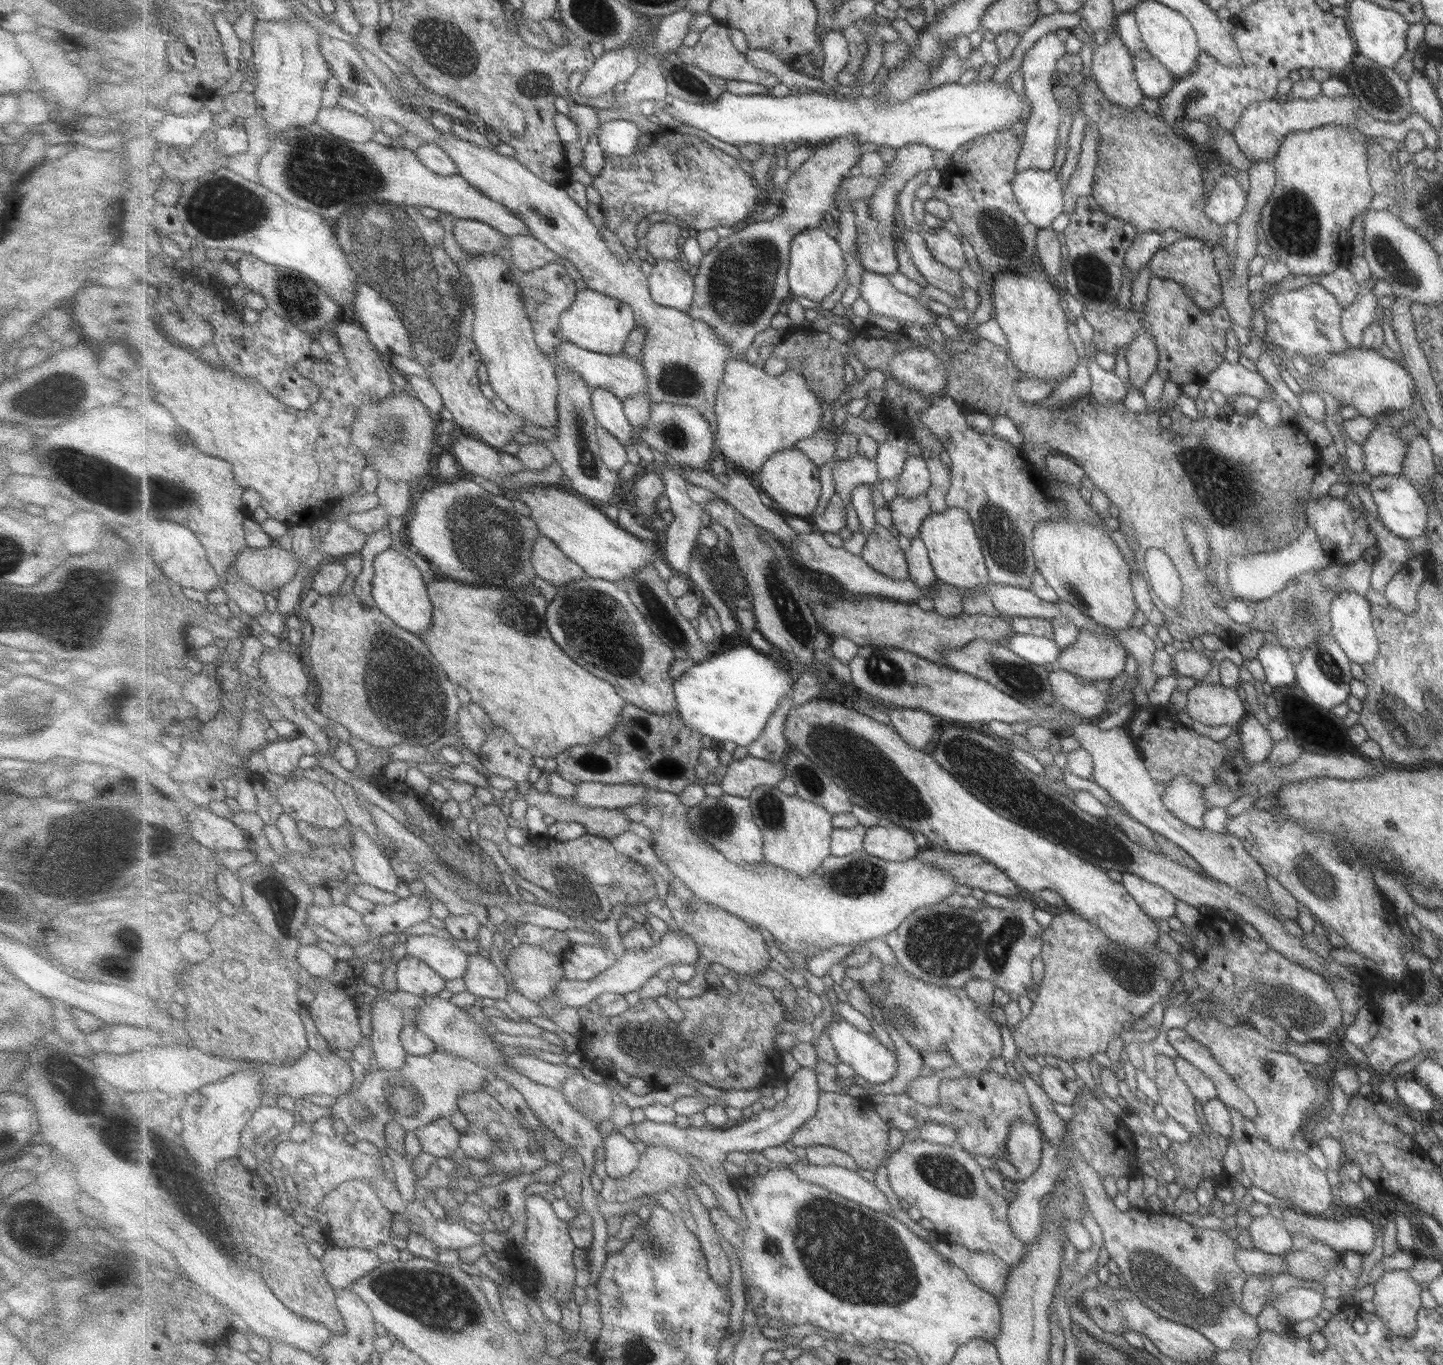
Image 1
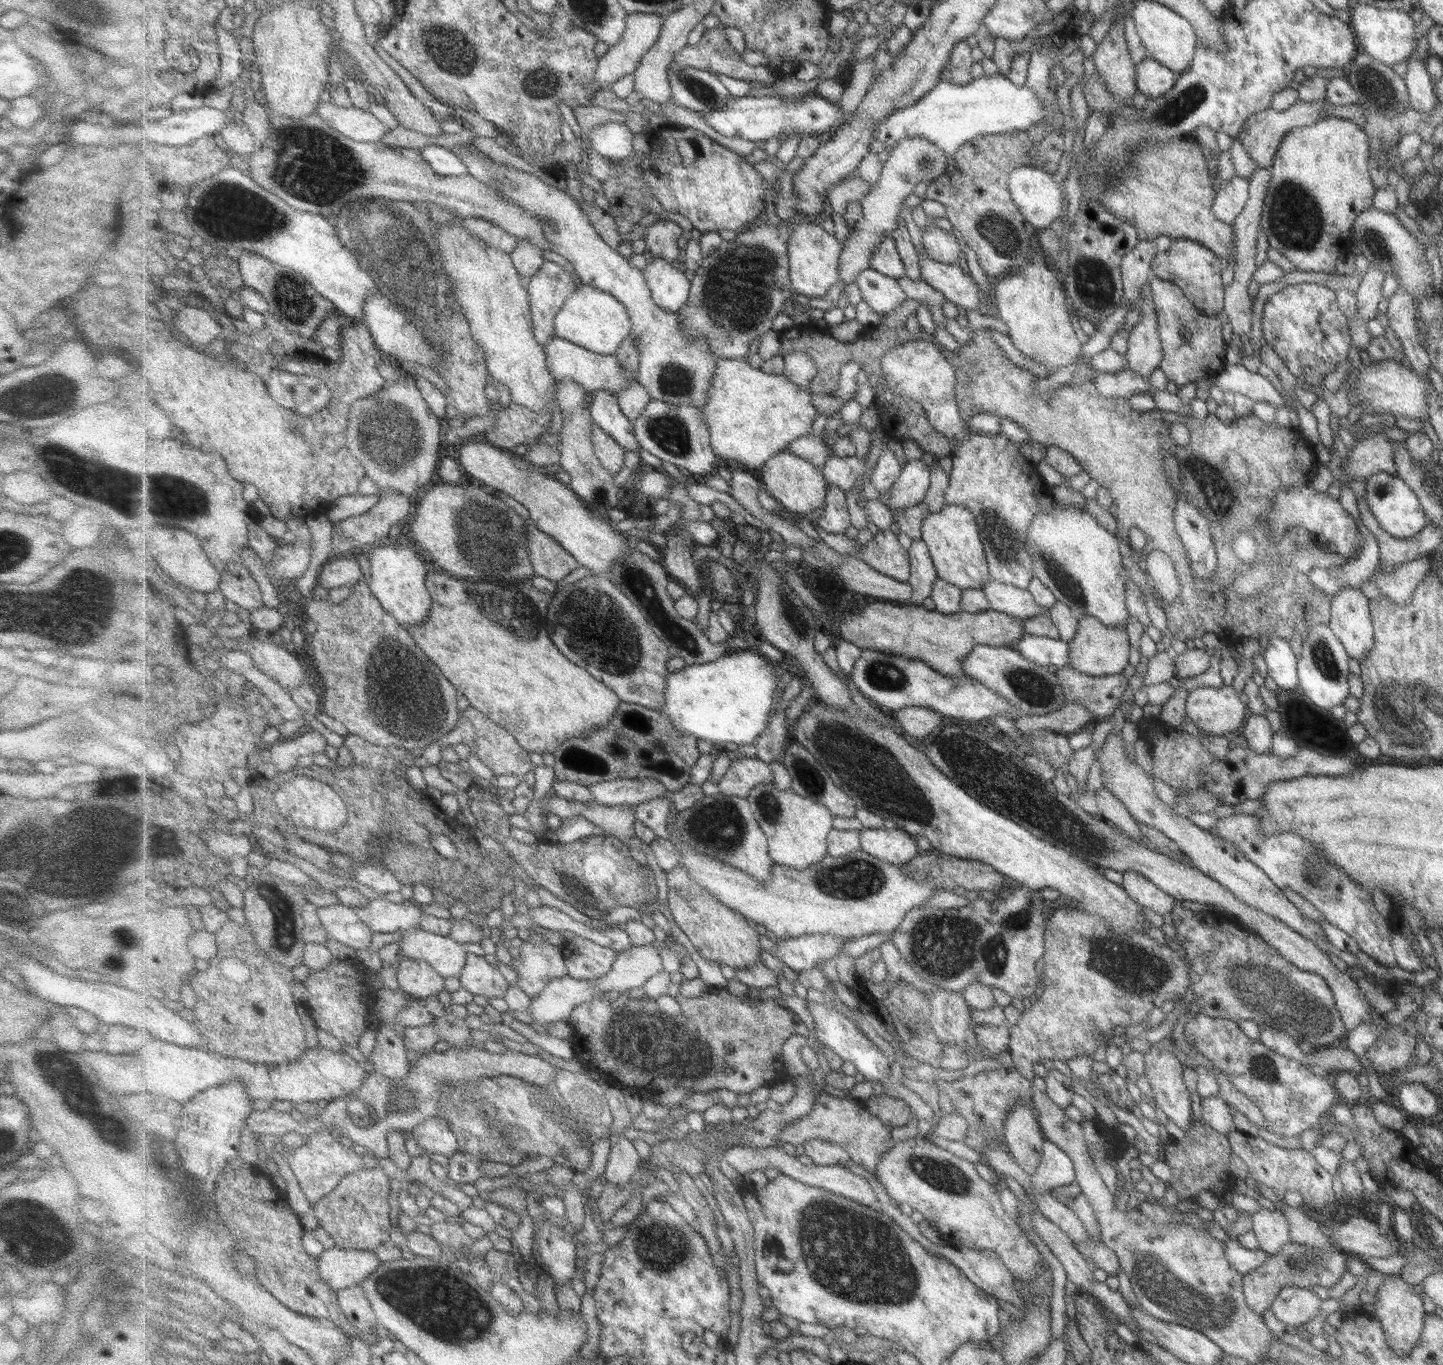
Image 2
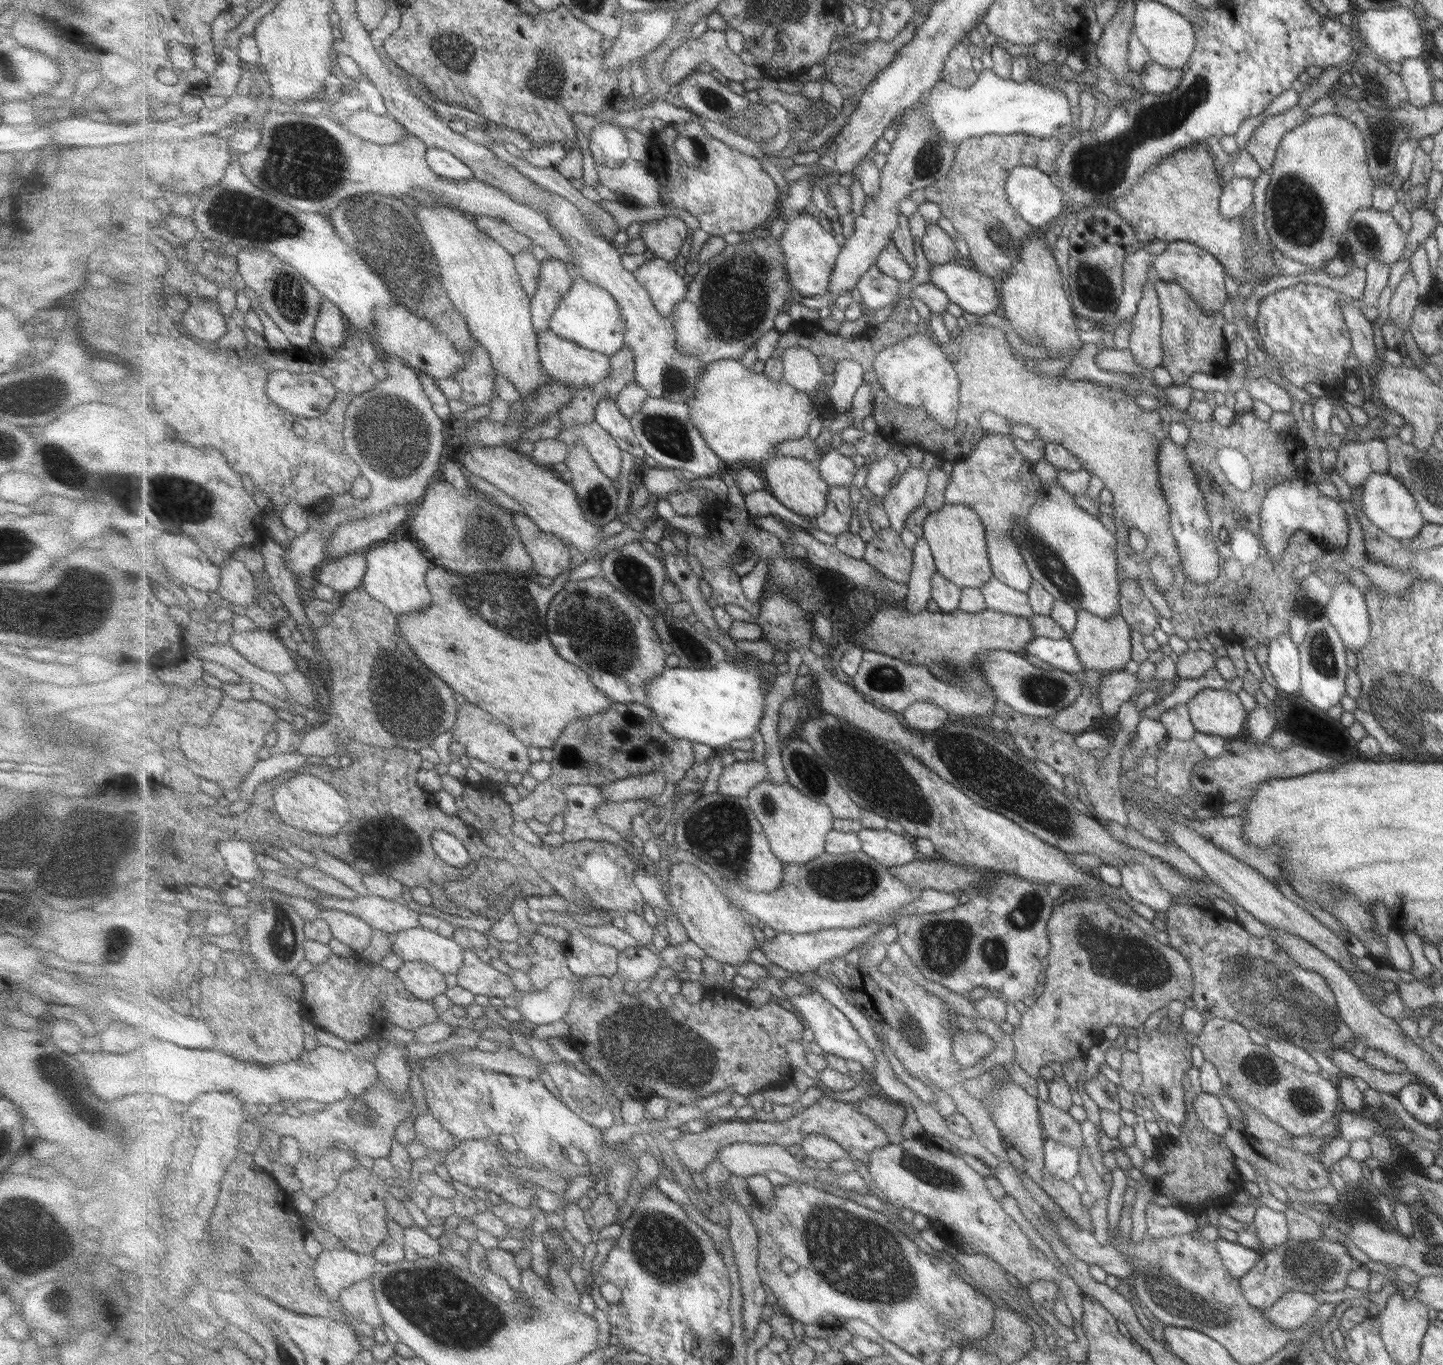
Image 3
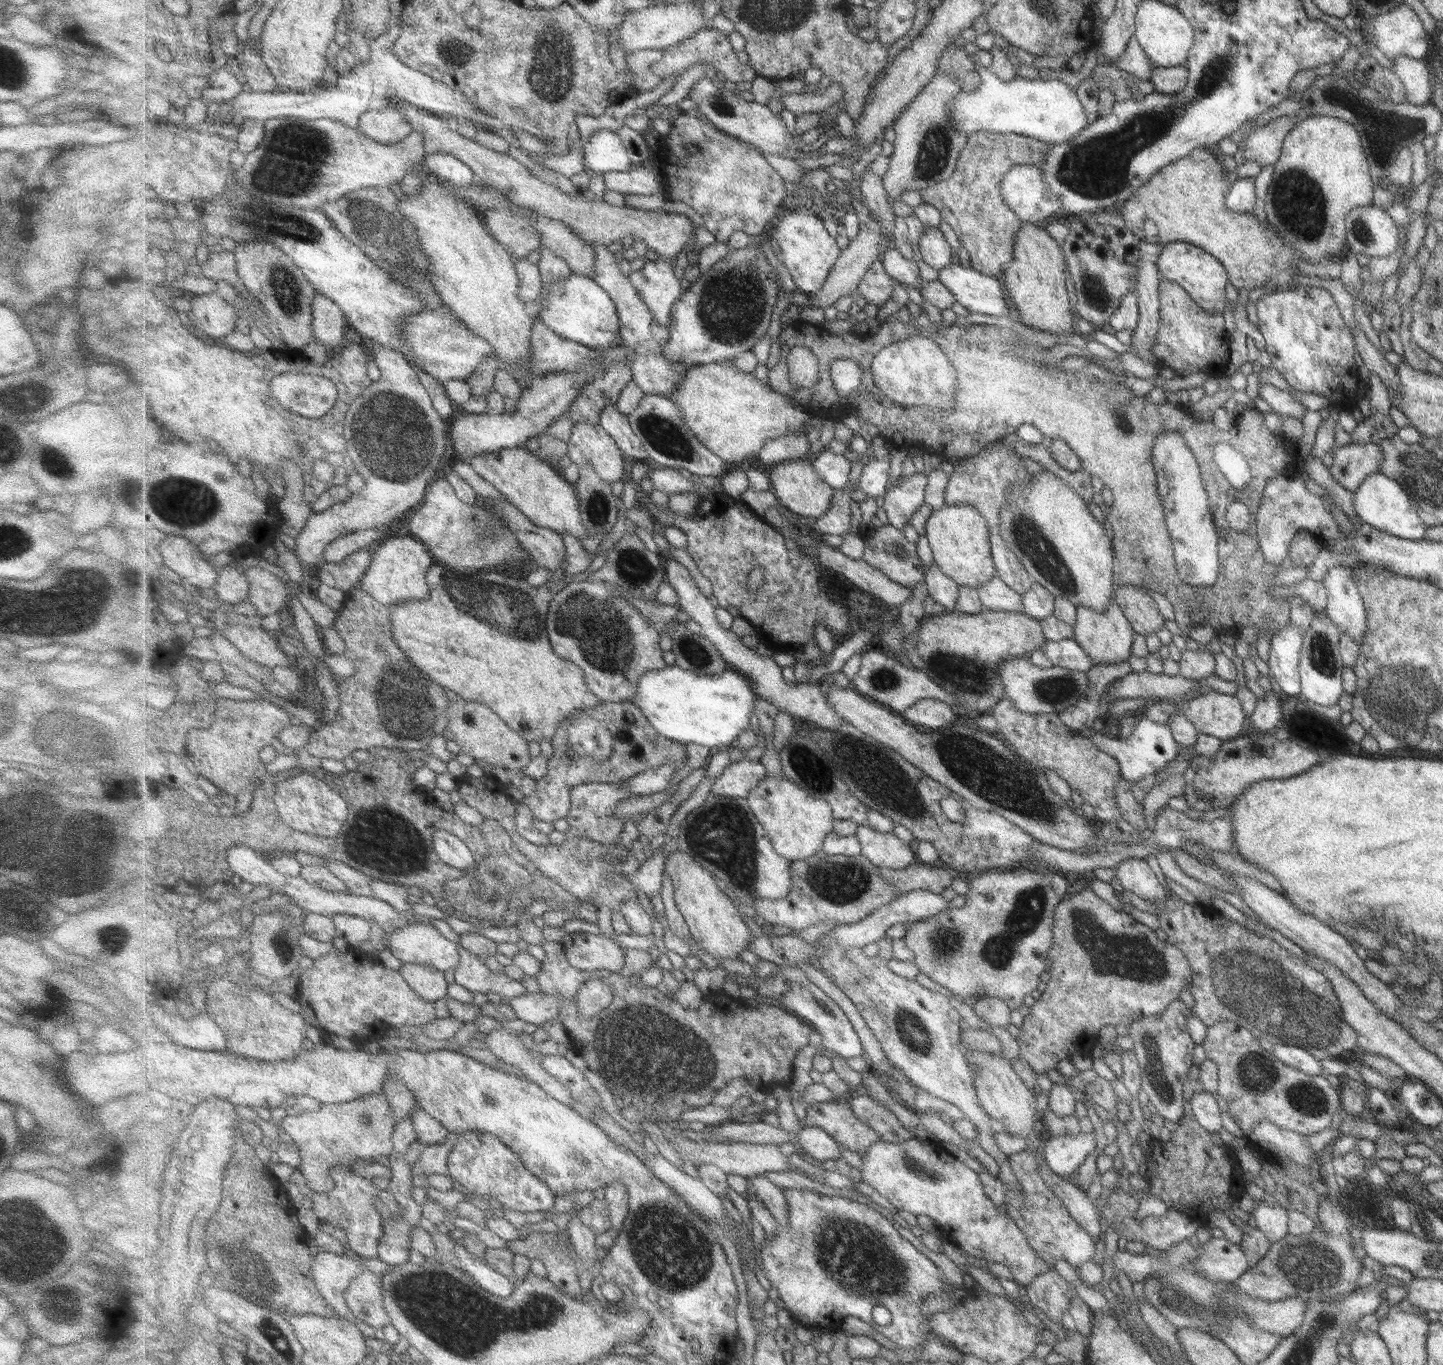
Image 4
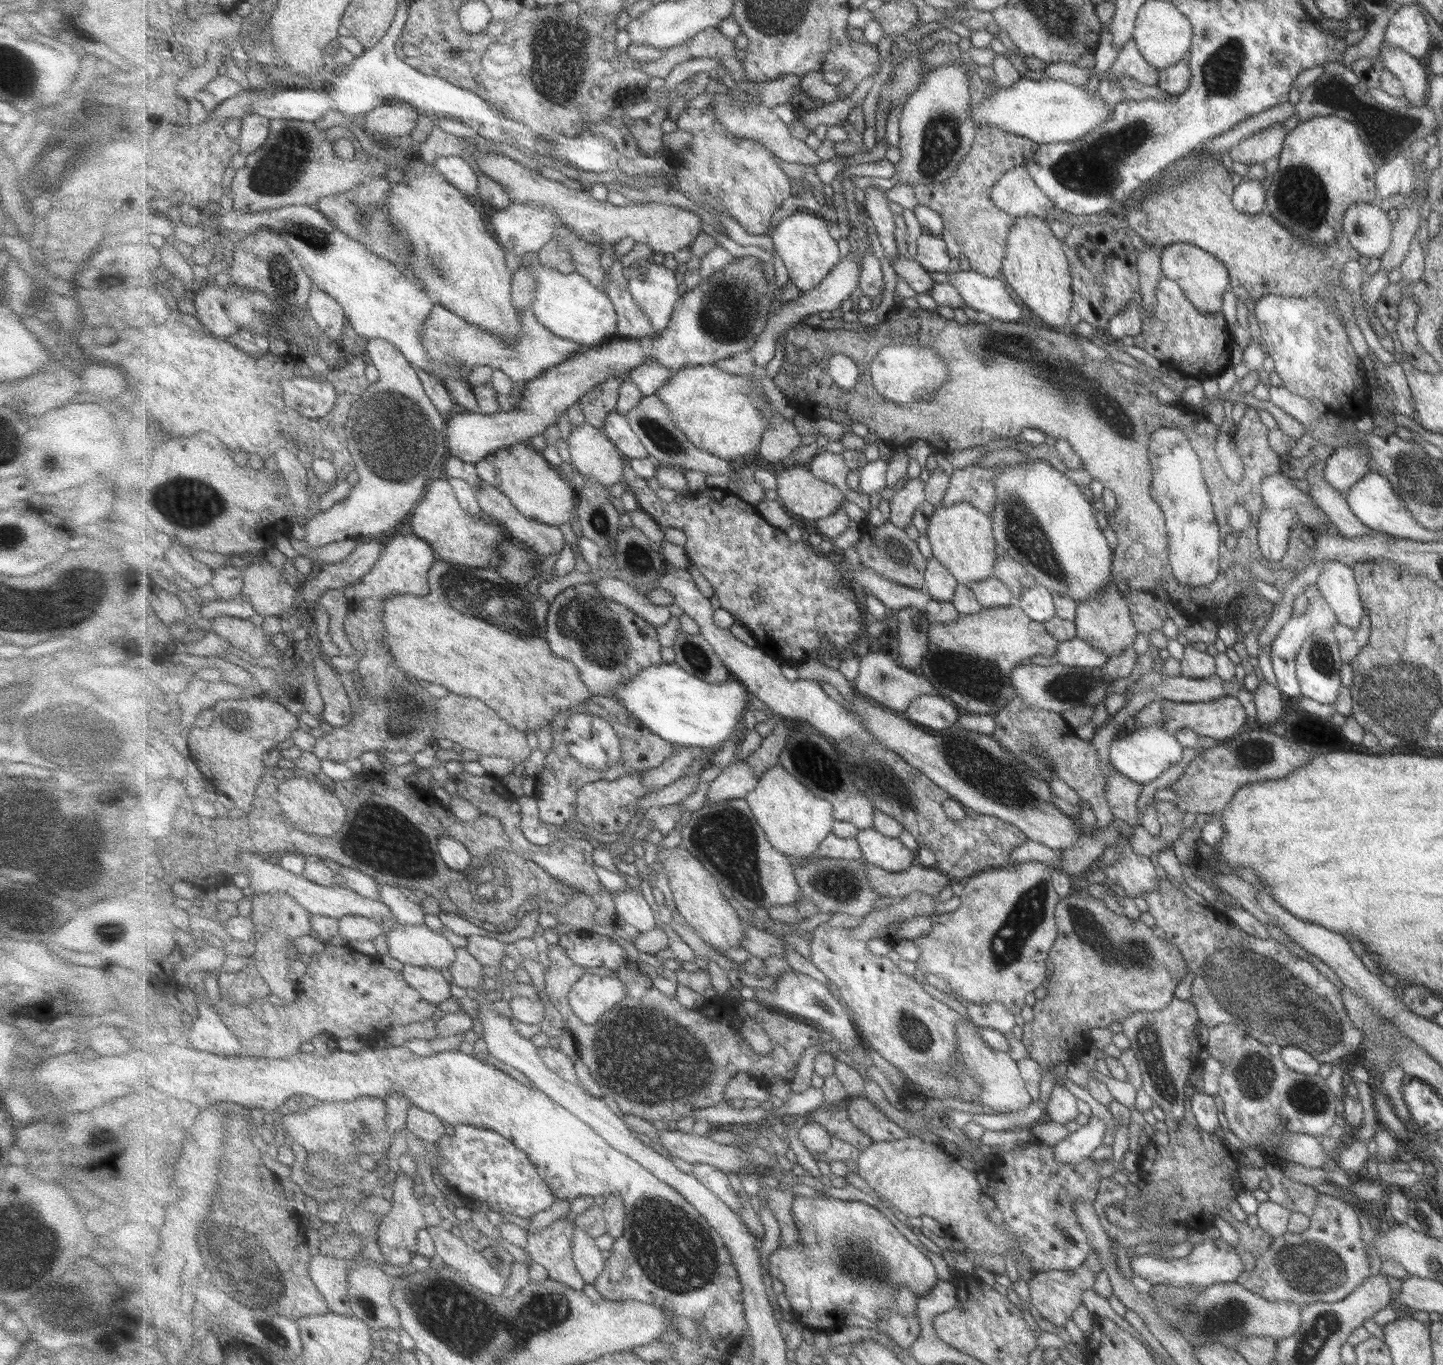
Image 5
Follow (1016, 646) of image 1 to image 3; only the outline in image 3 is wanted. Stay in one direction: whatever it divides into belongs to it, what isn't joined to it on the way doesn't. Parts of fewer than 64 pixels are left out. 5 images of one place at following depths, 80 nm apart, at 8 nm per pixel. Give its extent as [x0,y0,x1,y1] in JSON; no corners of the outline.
[1026,636,1084,673]

